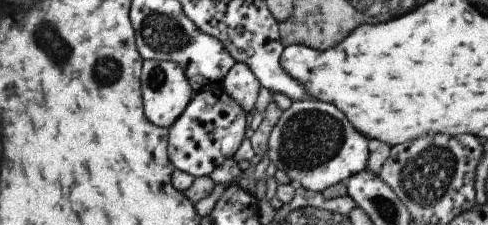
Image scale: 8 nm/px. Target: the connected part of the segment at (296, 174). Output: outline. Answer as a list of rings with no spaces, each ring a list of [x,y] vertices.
[[[315,99],[295,100],[286,110],[282,111],[279,121],[268,137],[268,152],[271,164],[281,169],[291,178],[291,184],[315,193],[322,193],[328,187],[346,182],[351,176],[363,171],[369,157],[369,140],[359,133],[347,116],[335,105]]]

